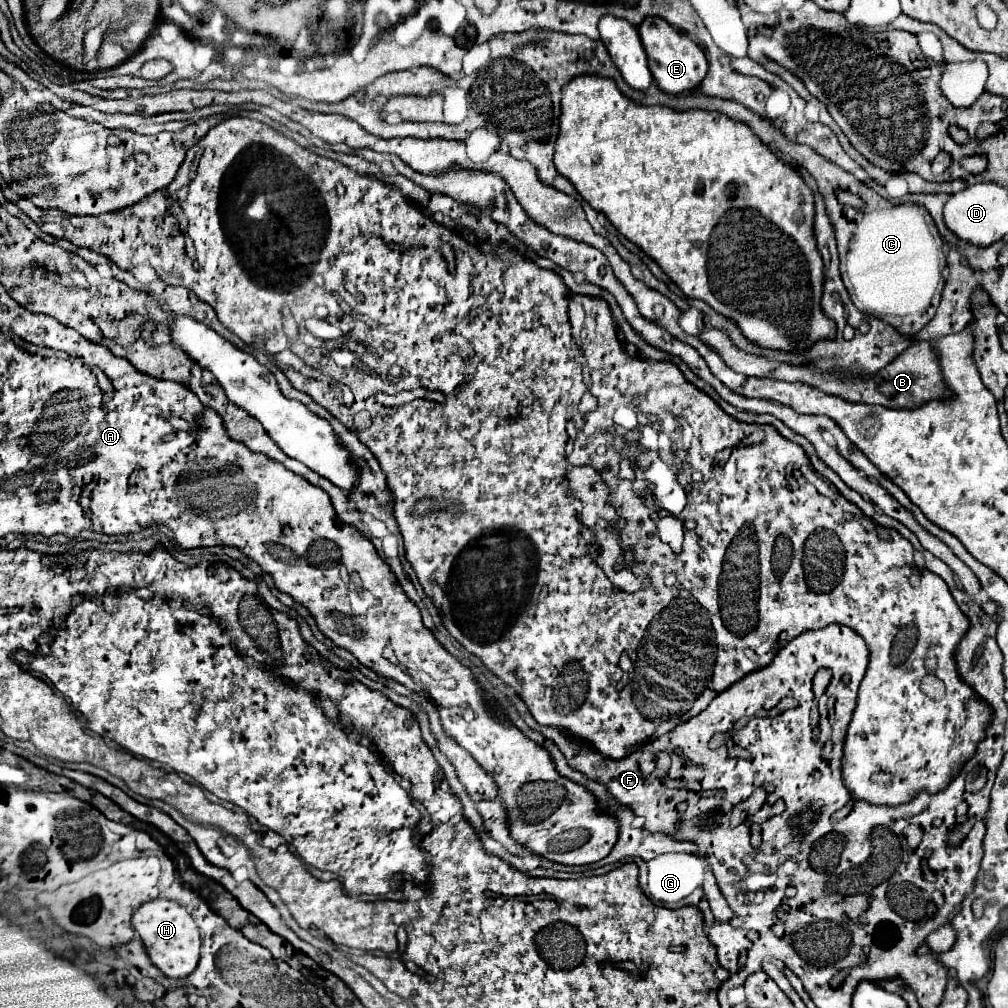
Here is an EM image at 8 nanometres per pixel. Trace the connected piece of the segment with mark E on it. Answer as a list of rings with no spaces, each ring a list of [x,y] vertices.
[[[645,18],[645,22],[639,26],[639,34],[647,52],[649,70],[663,92],[681,94],[695,90],[701,84],[709,70],[709,62],[703,48],[697,42],[693,42],[687,34],[675,30],[673,26],[667,26],[663,18]]]

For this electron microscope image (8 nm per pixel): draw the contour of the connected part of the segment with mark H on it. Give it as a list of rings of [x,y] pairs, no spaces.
[[[163,898],[145,902],[133,914],[133,928],[141,936],[151,962],[165,976],[185,978],[195,970],[197,960],[199,960],[201,938],[199,938],[197,924],[193,922],[193,918],[189,916],[189,912],[183,906],[179,906],[173,900],[163,900]]]

